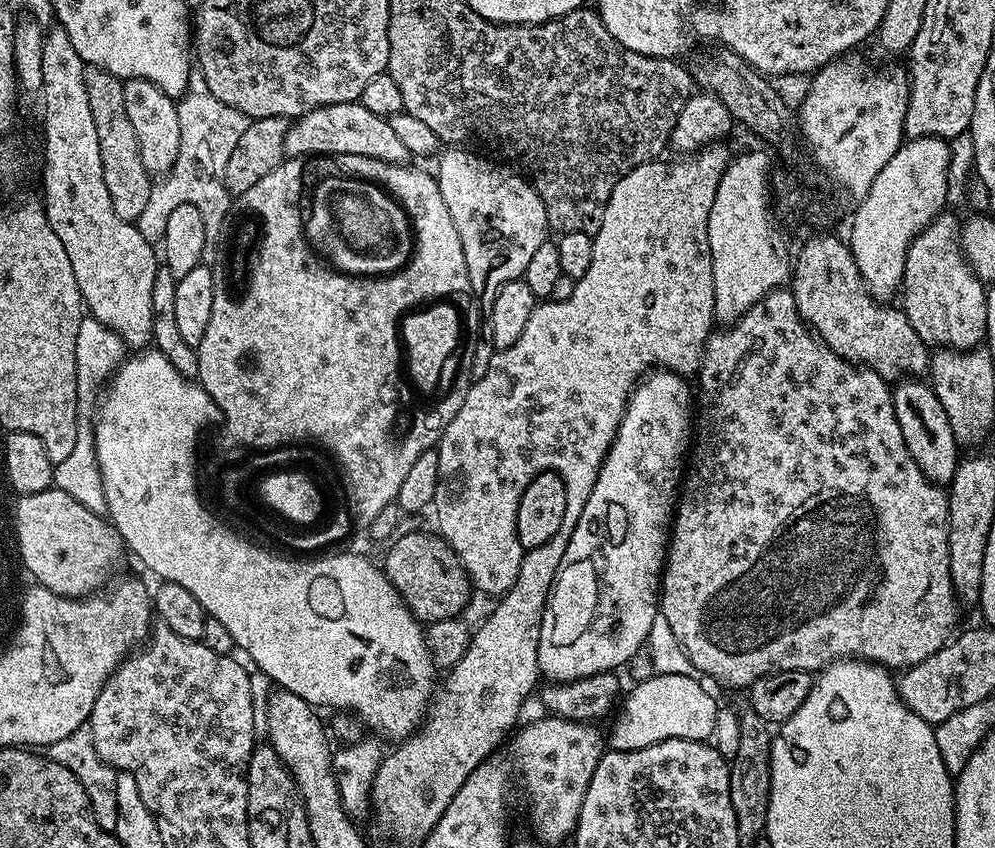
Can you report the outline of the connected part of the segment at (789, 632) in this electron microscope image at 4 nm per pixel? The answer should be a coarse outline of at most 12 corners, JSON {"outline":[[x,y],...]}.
{"outline":[[713,331],[659,615],[751,689],[956,628],[892,388]]}

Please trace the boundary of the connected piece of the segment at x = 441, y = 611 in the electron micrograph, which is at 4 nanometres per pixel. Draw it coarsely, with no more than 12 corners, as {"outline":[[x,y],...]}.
{"outline":[[408,532],[382,559],[425,625],[457,618],[473,583],[443,536]]}

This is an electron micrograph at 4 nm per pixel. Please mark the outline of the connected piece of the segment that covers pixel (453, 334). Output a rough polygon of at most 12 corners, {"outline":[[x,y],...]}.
{"outline":[[440,306],[402,326],[410,374],[448,400],[442,369],[466,348],[472,306]]}

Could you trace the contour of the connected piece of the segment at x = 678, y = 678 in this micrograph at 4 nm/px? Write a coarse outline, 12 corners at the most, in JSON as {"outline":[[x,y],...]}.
{"outline":[[655,673],[621,701],[607,747],[709,741],[720,704],[693,675]]}

